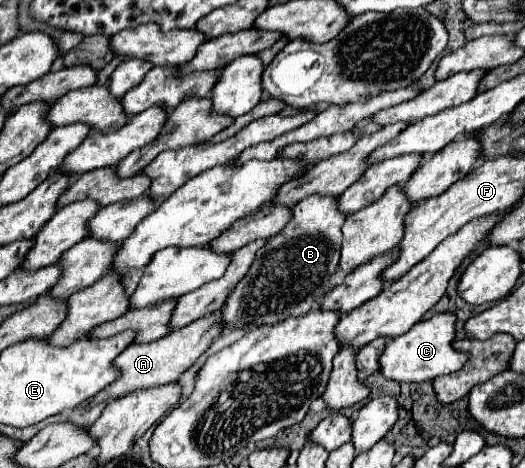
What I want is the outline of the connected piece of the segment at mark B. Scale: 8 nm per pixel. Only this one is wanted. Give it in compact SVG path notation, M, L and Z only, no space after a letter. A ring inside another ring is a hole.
M313 194L293 208L293 220L257 252L249 274L235 286L221 308L229 330L239 326L255 328L277 324L289 316L301 316L311 310L313 300L329 292L329 278L339 264L339 246L343 240L341 226L345 214L337 206L337 196Z

